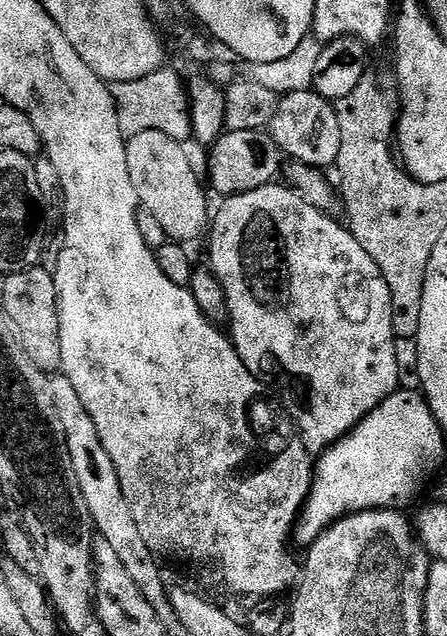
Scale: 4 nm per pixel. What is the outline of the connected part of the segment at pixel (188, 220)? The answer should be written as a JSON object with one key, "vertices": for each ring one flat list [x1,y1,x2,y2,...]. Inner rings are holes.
{"vertices":[[143,130,143,134,128,137,125,145,127,171,131,174,131,183,135,185,138,205,151,210,170,241,190,242,201,231,206,231,211,220,211,208,209,212,206,185,203,180,201,185,188,154,181,148,184,148,182,141,167,138,167,134,159,130]]}

